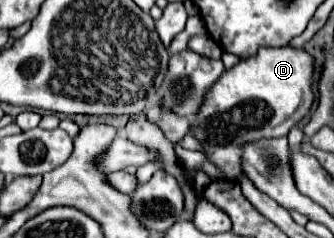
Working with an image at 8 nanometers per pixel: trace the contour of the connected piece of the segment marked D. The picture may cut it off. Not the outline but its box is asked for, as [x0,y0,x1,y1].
[191,46,315,178]

